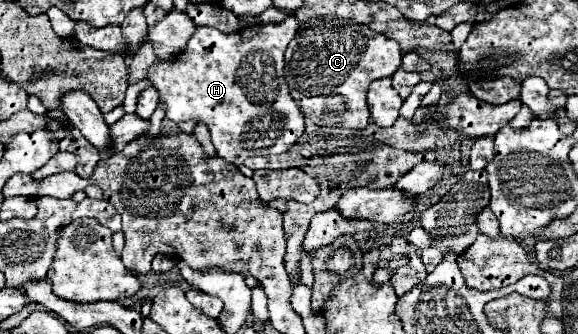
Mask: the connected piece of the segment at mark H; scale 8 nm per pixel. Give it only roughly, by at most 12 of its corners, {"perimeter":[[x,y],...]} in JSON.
{"perimeter":[[298,20],[198,28],[146,76],[216,154],[286,152],[304,114],[284,80]]}

